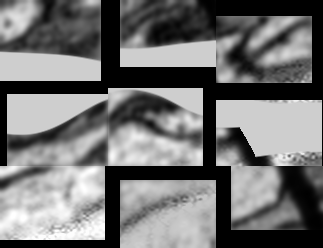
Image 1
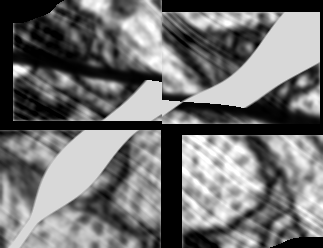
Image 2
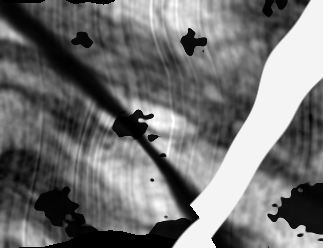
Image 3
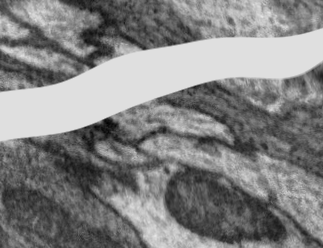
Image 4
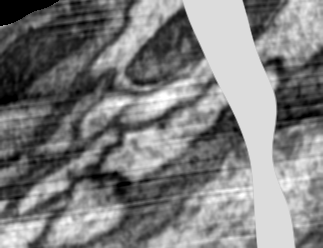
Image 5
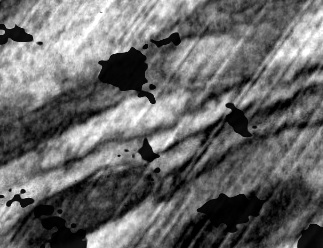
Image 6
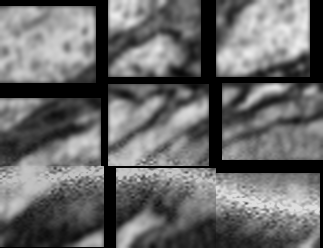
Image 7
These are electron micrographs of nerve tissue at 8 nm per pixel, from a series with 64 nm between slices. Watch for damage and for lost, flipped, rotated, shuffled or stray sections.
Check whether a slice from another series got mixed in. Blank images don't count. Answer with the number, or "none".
2

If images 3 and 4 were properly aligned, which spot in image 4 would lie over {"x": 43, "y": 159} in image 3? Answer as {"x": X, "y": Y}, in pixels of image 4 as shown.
{"x": 43, "y": 199}

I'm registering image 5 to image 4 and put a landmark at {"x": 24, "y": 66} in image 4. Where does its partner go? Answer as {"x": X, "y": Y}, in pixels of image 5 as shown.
{"x": 16, "y": 195}

